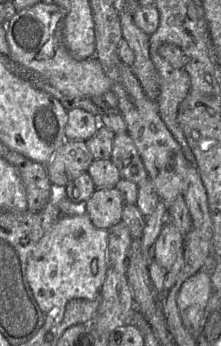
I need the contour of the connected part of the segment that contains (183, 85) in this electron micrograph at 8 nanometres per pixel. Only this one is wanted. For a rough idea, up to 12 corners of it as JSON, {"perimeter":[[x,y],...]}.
{"perimeter":[[159,54],[150,59],[159,76],[158,111],[188,162],[195,157],[177,121],[190,77]]}

